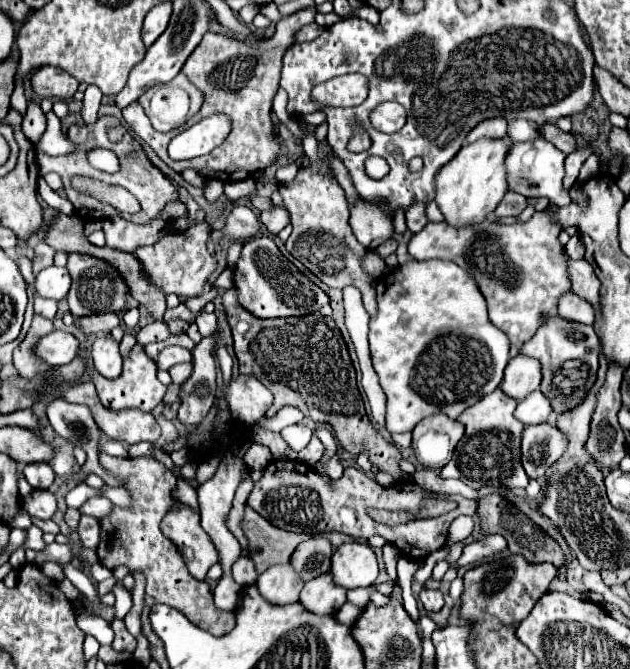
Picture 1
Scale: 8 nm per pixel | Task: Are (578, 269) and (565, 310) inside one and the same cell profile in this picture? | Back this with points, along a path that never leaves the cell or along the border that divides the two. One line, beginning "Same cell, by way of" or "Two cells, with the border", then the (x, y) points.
Two cells, with the border (572, 291), (579, 298), (585, 299), (593, 306), (596, 319)

